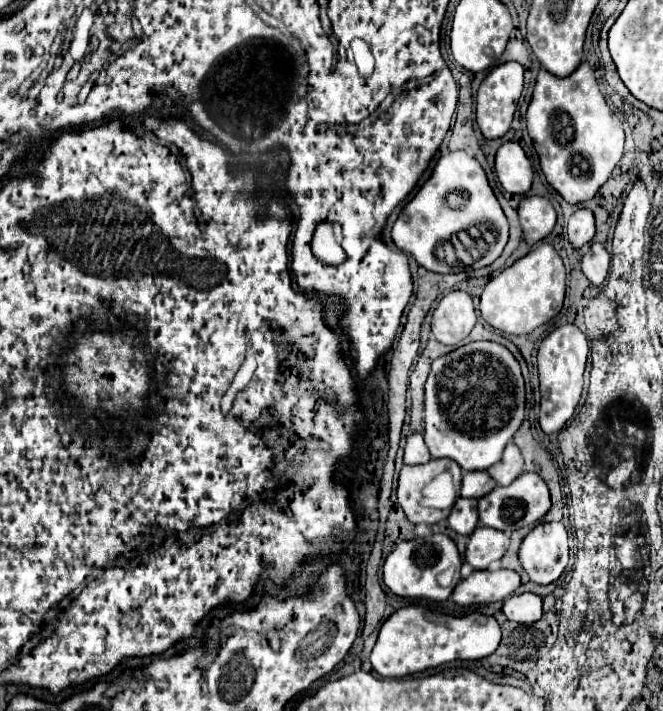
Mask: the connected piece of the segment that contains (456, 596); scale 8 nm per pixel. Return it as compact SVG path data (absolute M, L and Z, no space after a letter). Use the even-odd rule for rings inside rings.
M511 569L473 571L467 579L457 583L451 599L457 605L495 603L511 597L519 585L521 585L521 579Z

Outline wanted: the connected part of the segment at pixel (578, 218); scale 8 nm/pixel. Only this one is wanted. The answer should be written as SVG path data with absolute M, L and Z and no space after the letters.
M577 209L567 223L567 237L573 249L581 249L595 237L595 219L589 209Z

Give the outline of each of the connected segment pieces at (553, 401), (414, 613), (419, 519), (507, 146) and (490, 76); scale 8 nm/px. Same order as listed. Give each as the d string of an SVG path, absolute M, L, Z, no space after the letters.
M561 325L553 333L549 333L537 353L537 369L539 369L539 393L541 393L541 409L539 409L539 427L543 433L559 433L563 425L573 417L575 407L583 389L583 371L587 363L589 341L583 331L575 325Z
M409 604L395 611L379 631L379 639L371 653L371 665L381 677L405 677L435 669L451 661L477 661L499 647L501 627L493 617L471 613L465 617L438 613L424 606Z
M431 459L429 463L423 465L403 465L397 481L397 503L405 511L407 519L411 523L427 523L435 525L443 519L447 519L449 511L437 511L437 509L427 509L419 503L421 491L425 489L427 483L431 483L439 473L451 469L451 459Z
M507 141L495 157L495 173L503 189L511 195L525 195L531 189L533 167L519 143Z
M509 61L487 73L477 91L477 107L475 107L477 125L485 139L499 139L511 129L511 121L517 111L521 91L523 91L523 67L519 63Z

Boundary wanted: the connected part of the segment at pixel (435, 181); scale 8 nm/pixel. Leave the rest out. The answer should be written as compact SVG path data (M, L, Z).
M453 151L453 153L439 157L431 177L425 181L425 185L417 191L417 195L399 213L391 229L391 237L393 237L393 243L403 253L413 255L415 261L427 271L451 273L453 267L449 267L445 261L437 257L437 247L443 245L447 237L459 231L465 231L471 225L479 225L479 223L491 223L497 231L496 241L481 258L482 268L491 265L501 255L509 239L509 223L479 161L467 155L465 151Z

